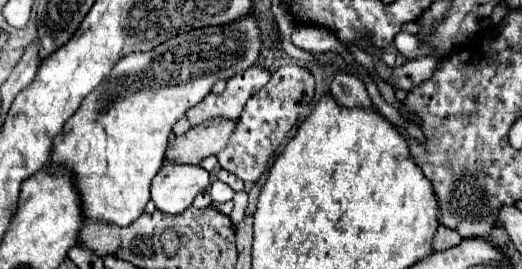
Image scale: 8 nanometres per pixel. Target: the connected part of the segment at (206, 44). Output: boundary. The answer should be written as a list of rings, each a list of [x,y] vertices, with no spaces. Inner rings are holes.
[[[246,16],[230,26],[208,26],[180,34],[152,52],[132,52],[124,56],[104,78],[104,82],[84,98],[80,110],[64,124],[64,130],[54,138],[50,170],[68,172],[80,194],[82,214],[94,222],[116,226],[132,224],[150,200],[150,182],[158,174],[164,152],[168,148],[174,122],[210,94],[218,80],[228,80],[238,72],[248,70],[260,60],[260,30],[252,16]]]

